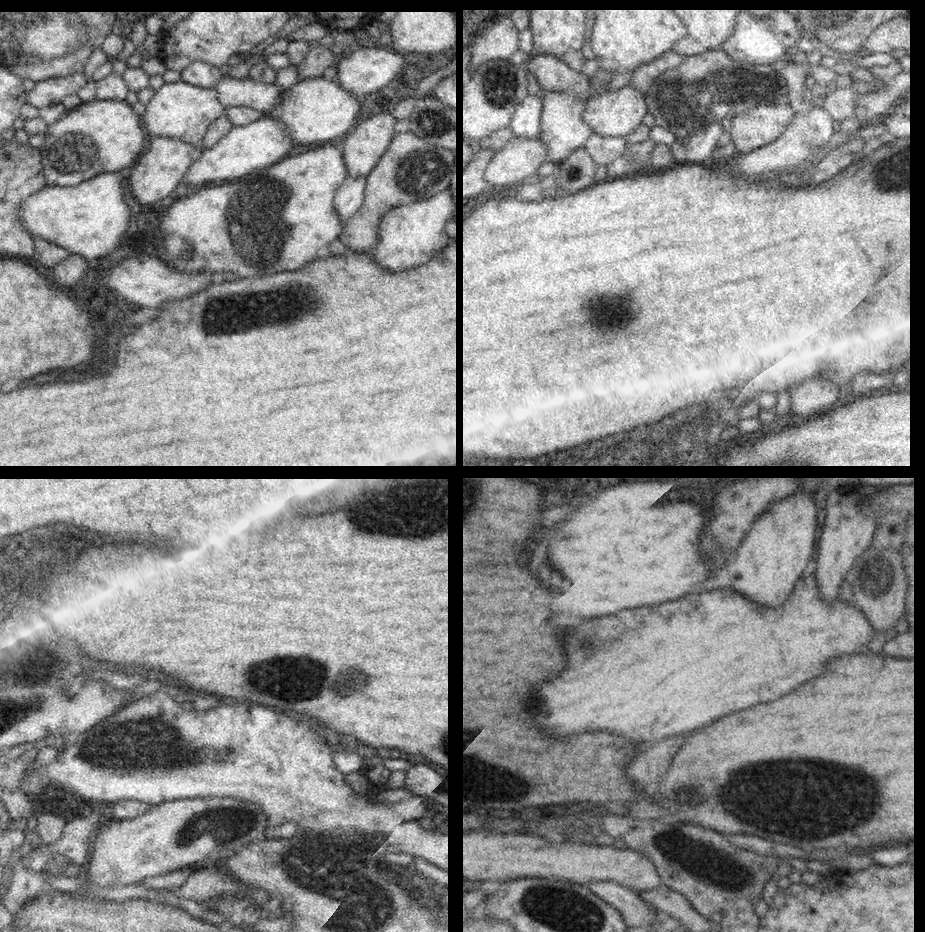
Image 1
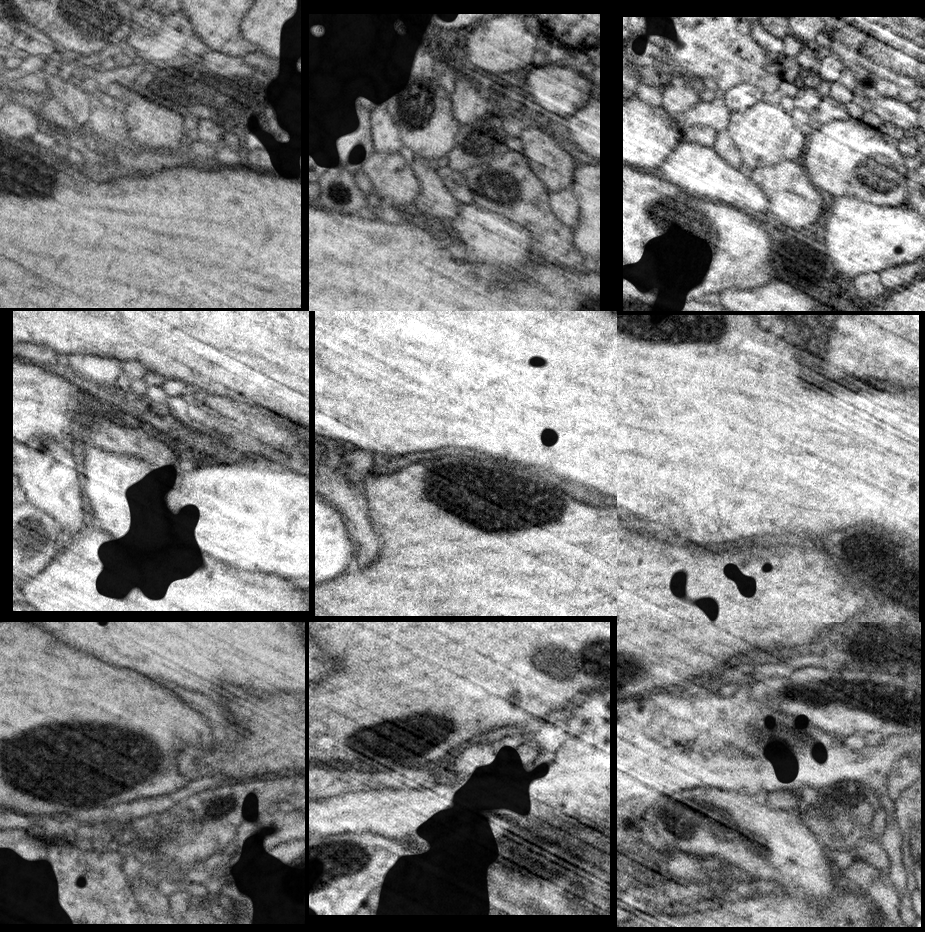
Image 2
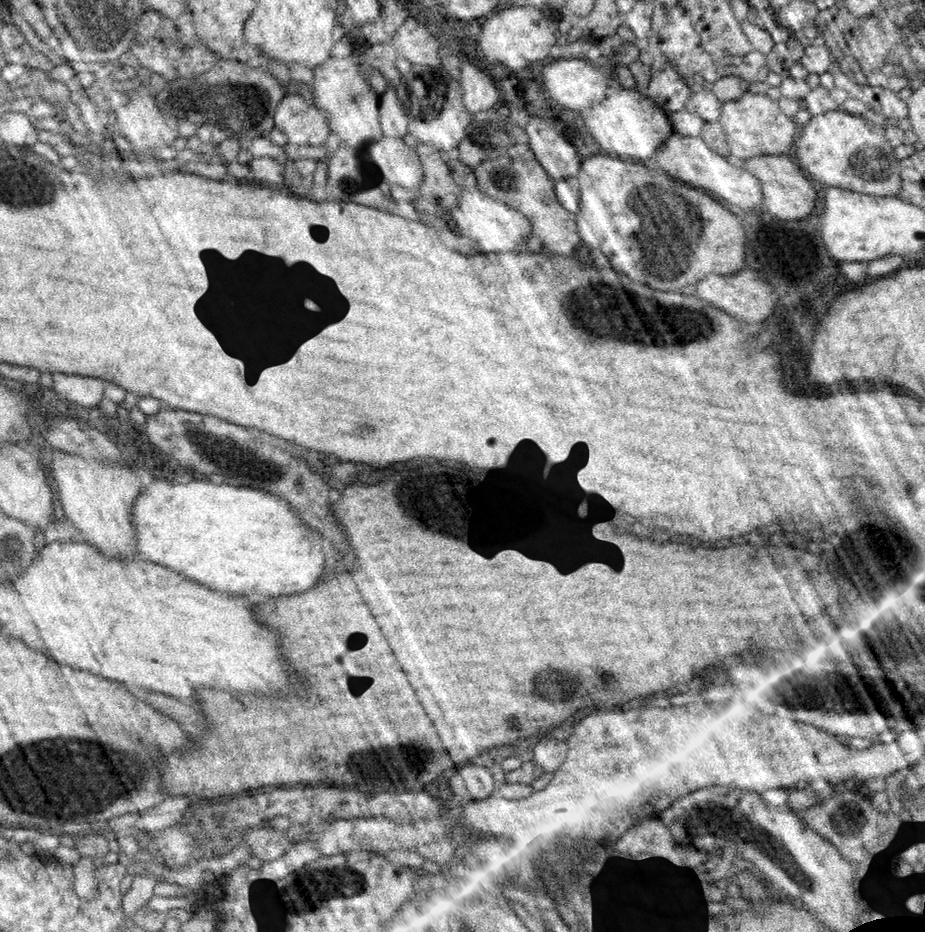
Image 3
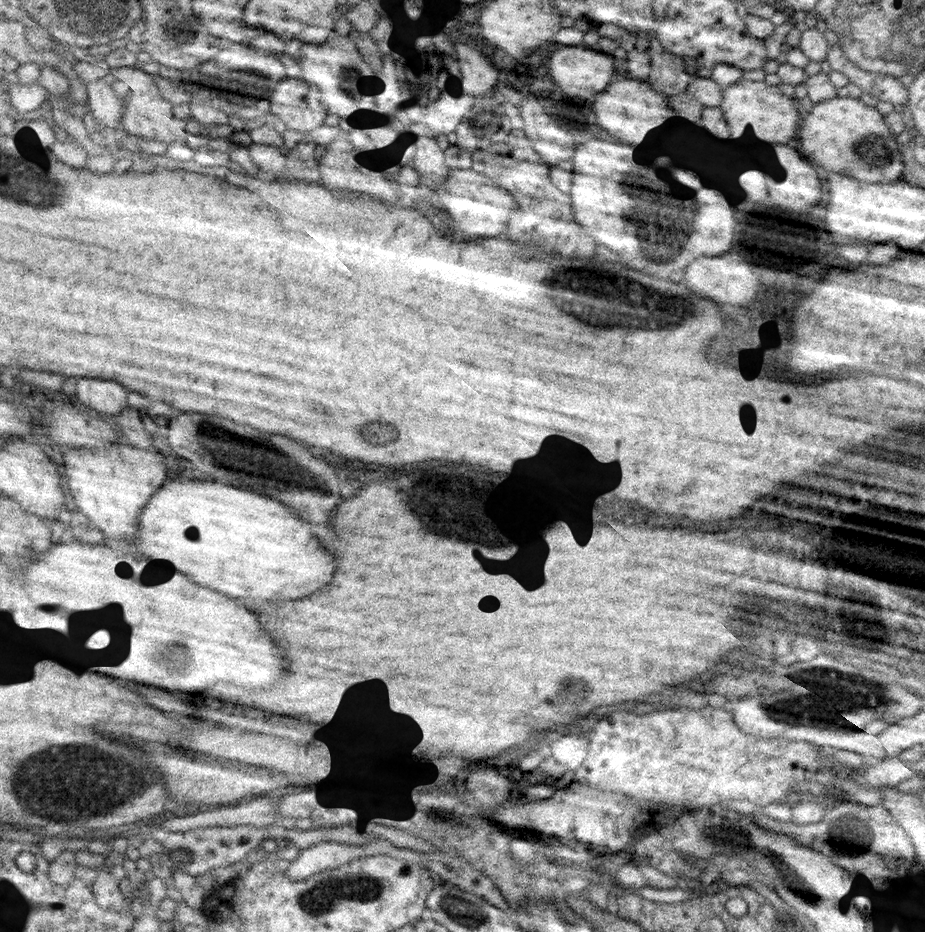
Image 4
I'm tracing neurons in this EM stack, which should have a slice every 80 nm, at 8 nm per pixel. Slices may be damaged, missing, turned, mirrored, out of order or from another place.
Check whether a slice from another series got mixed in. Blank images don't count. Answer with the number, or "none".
none

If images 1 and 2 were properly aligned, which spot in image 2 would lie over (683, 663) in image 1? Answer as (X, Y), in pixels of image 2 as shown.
(205, 628)

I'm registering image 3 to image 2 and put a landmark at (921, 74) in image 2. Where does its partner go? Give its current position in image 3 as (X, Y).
(906, 63)

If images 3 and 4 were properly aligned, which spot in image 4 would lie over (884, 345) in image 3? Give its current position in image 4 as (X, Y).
(882, 330)

